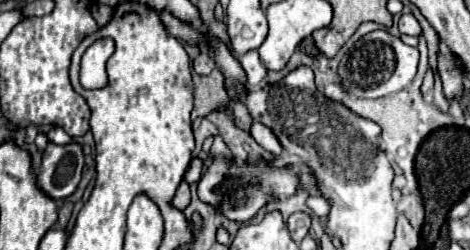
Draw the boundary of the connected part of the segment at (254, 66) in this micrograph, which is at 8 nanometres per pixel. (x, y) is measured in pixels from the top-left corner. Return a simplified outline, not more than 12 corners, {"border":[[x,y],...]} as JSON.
{"border":[[248,51],[240,59],[250,85],[260,83],[268,69],[258,51]]}

